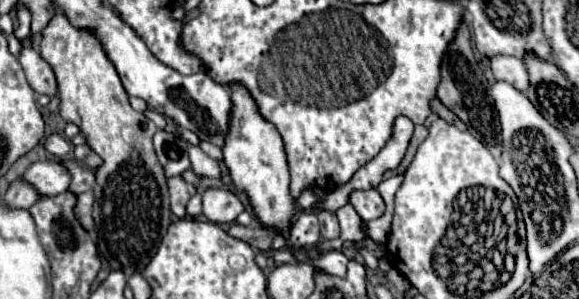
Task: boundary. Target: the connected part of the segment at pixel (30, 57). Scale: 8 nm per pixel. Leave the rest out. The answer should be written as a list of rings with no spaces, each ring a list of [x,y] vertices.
[[[23,48],[19,62],[25,70],[29,86],[37,94],[47,94],[49,98],[57,96],[57,80],[55,80],[53,68],[41,58],[41,54],[35,48]]]

